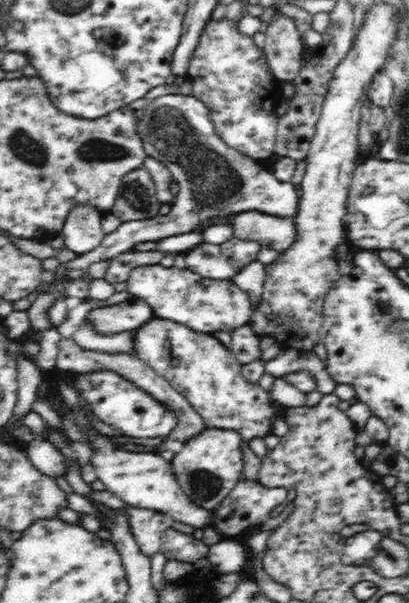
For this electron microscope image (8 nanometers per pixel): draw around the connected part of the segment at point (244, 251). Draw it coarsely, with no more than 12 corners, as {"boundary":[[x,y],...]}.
{"boundary":[[232,237],[184,253],[187,269],[230,280],[257,261],[260,242]]}

